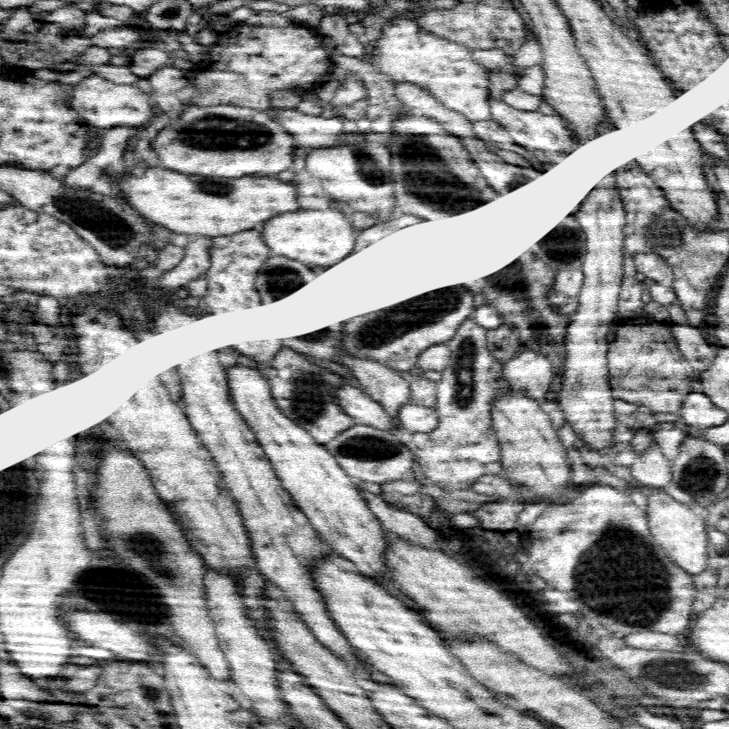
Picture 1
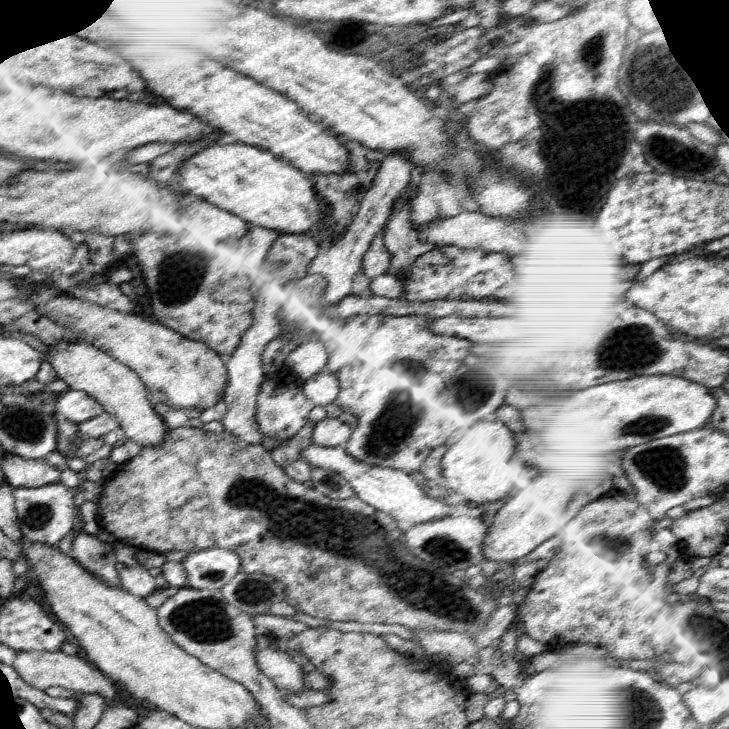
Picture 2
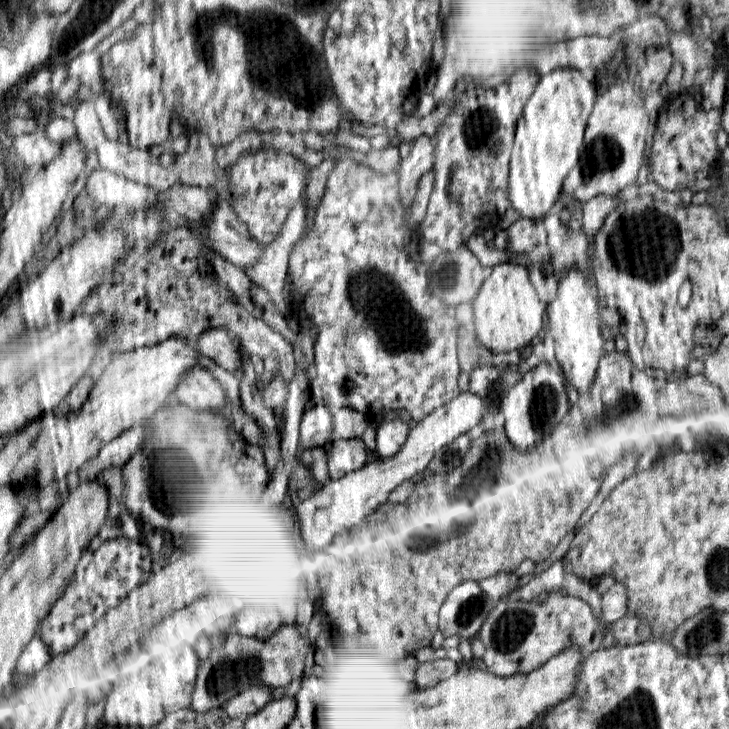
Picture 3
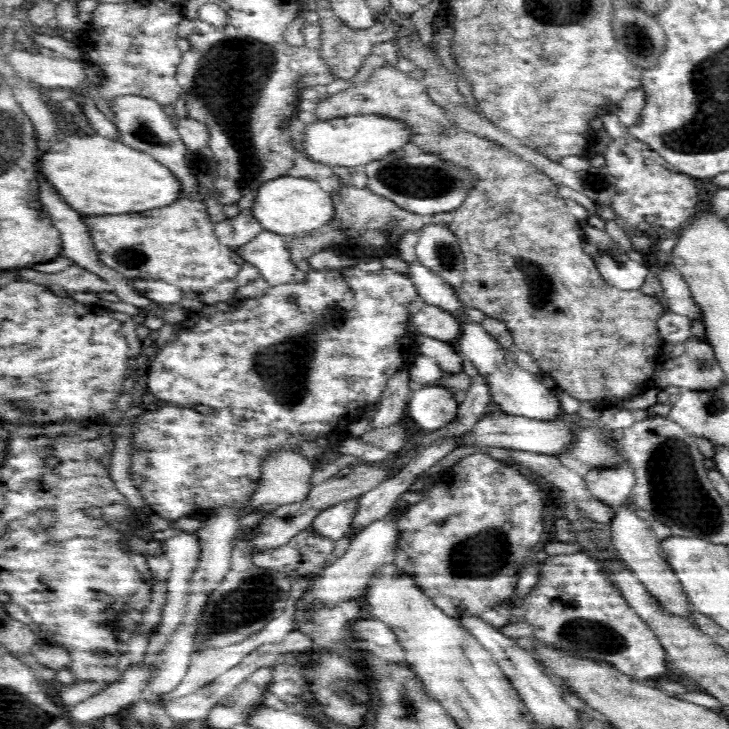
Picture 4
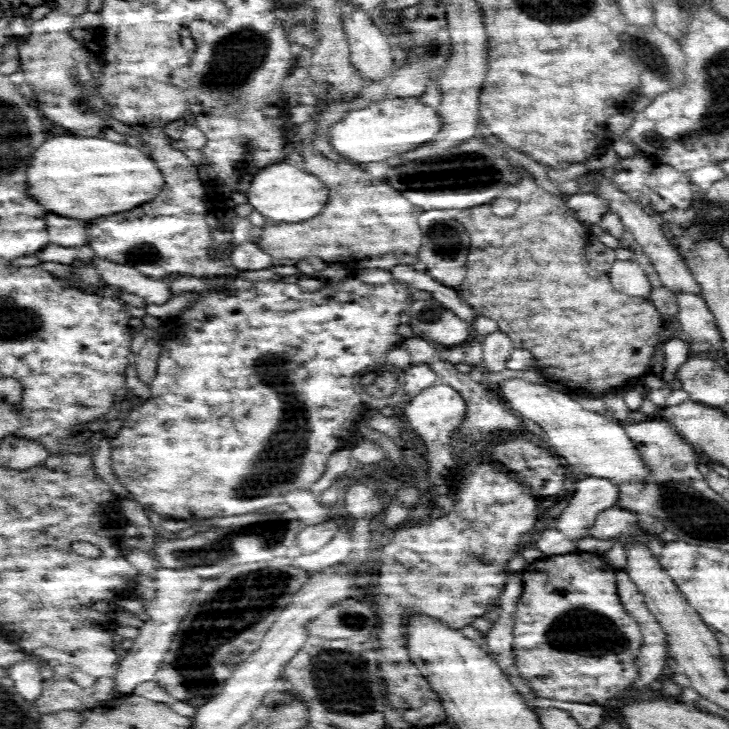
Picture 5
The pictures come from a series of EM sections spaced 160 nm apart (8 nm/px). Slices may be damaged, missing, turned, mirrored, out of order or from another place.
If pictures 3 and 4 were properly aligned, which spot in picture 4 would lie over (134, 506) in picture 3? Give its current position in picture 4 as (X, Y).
(512, 583)

